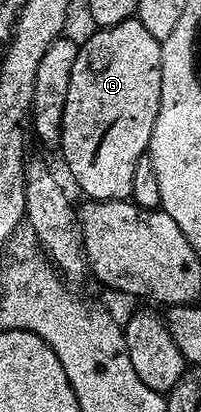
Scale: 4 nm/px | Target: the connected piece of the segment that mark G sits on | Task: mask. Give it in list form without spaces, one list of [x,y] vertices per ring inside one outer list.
[[[137,18],[123,21],[119,25],[102,27],[94,30],[94,35],[84,44],[78,46],[75,65],[71,65],[71,82],[67,84],[67,105],[63,105],[63,125],[61,126],[61,145],[59,154],[65,158],[65,167],[71,178],[77,182],[79,190],[90,200],[99,199],[129,199],[131,196],[131,181],[135,177],[135,165],[139,165],[139,157],[147,154],[151,133],[155,129],[155,117],[159,117],[159,101],[161,100],[161,45],[162,40],[151,37],[147,29]]]

